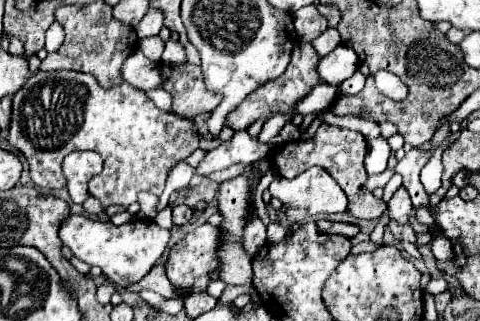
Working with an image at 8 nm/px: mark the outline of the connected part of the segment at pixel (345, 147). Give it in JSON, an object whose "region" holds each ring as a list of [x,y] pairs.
{"region":[[[321,124],[321,128],[315,132],[313,138],[303,140],[303,142],[285,142],[279,144],[271,154],[269,160],[273,164],[273,170],[283,176],[283,178],[295,178],[297,174],[305,172],[307,168],[321,166],[323,170],[327,170],[335,182],[343,188],[343,192],[349,198],[349,206],[347,212],[355,218],[363,218],[363,220],[379,220],[381,214],[385,212],[385,202],[377,199],[371,192],[367,192],[363,188],[363,184],[367,182],[367,172],[363,168],[363,158],[367,152],[367,142],[363,138],[363,134],[359,132],[351,132],[351,130],[343,130],[339,126],[329,126],[329,124]]]}

